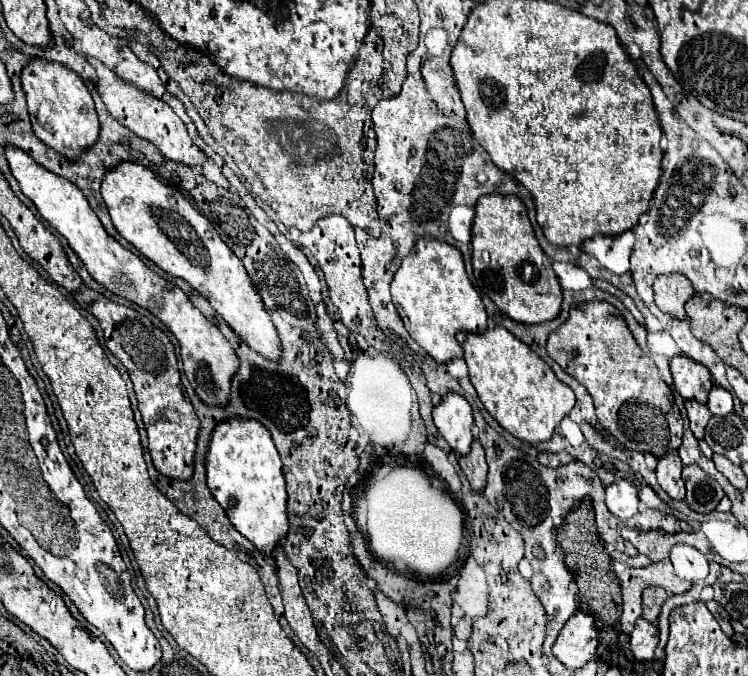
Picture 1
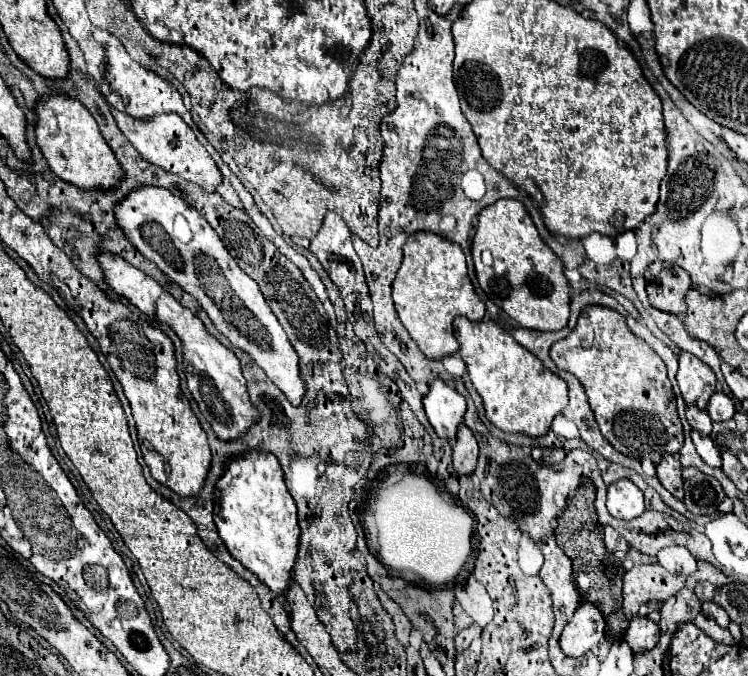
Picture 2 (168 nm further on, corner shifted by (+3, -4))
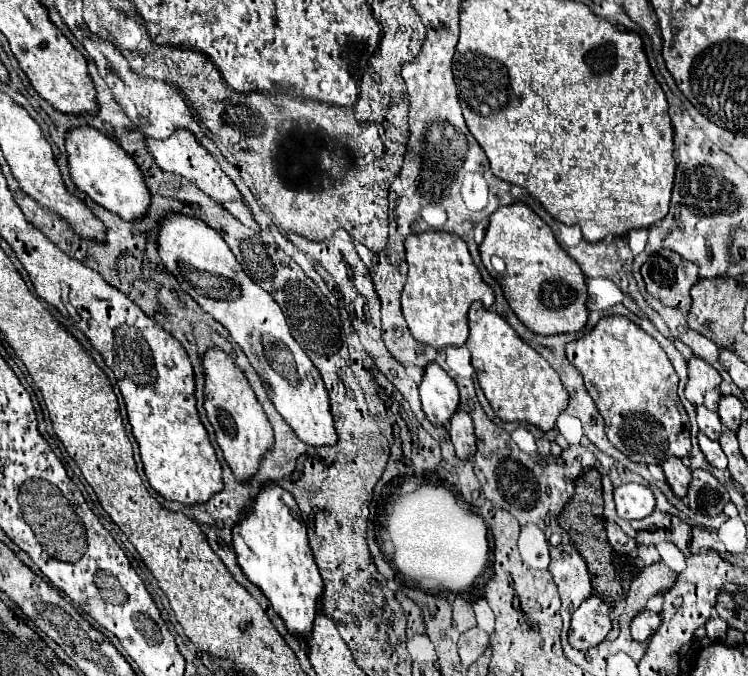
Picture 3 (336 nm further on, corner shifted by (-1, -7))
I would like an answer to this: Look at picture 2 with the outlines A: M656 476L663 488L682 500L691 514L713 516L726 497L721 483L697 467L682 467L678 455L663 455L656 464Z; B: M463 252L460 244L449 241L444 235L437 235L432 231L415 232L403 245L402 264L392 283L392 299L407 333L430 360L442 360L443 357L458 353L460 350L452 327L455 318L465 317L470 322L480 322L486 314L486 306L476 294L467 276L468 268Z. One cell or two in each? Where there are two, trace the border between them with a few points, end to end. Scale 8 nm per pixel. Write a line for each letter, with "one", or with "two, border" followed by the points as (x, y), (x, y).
A: two, border (683, 467), (681, 471), (683, 483), (682, 499)
B: one

